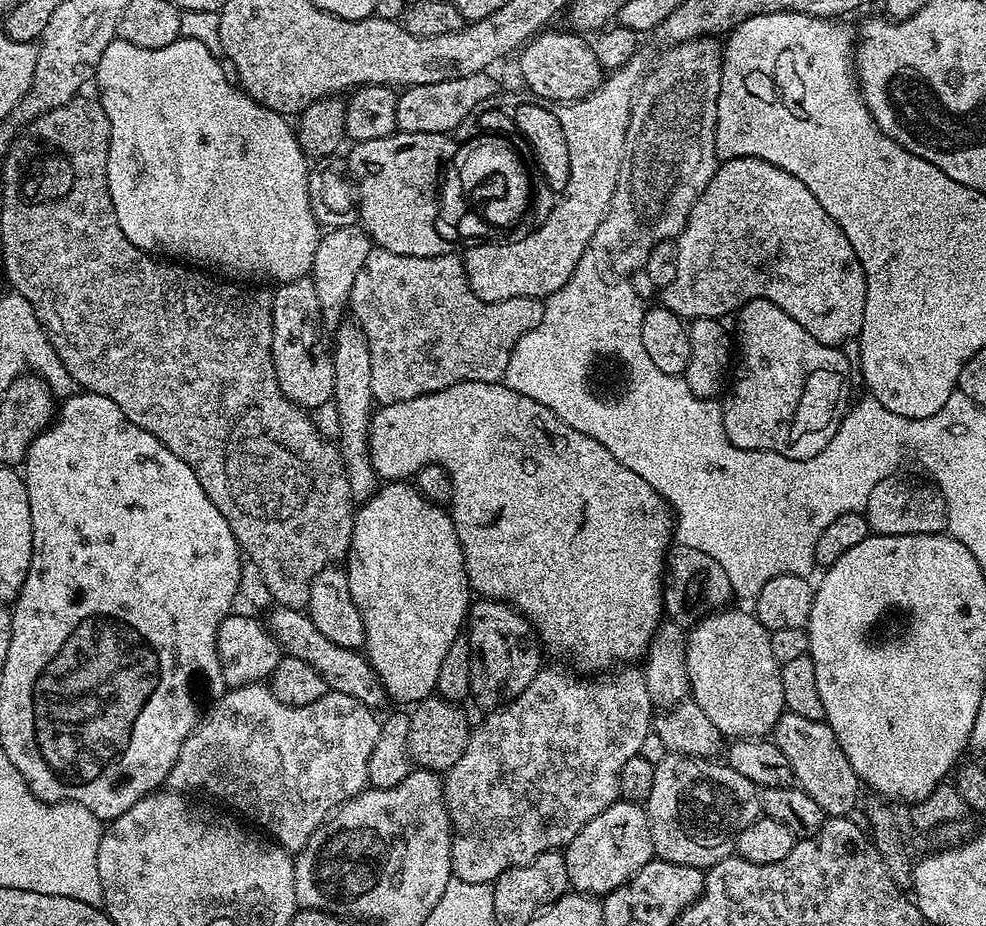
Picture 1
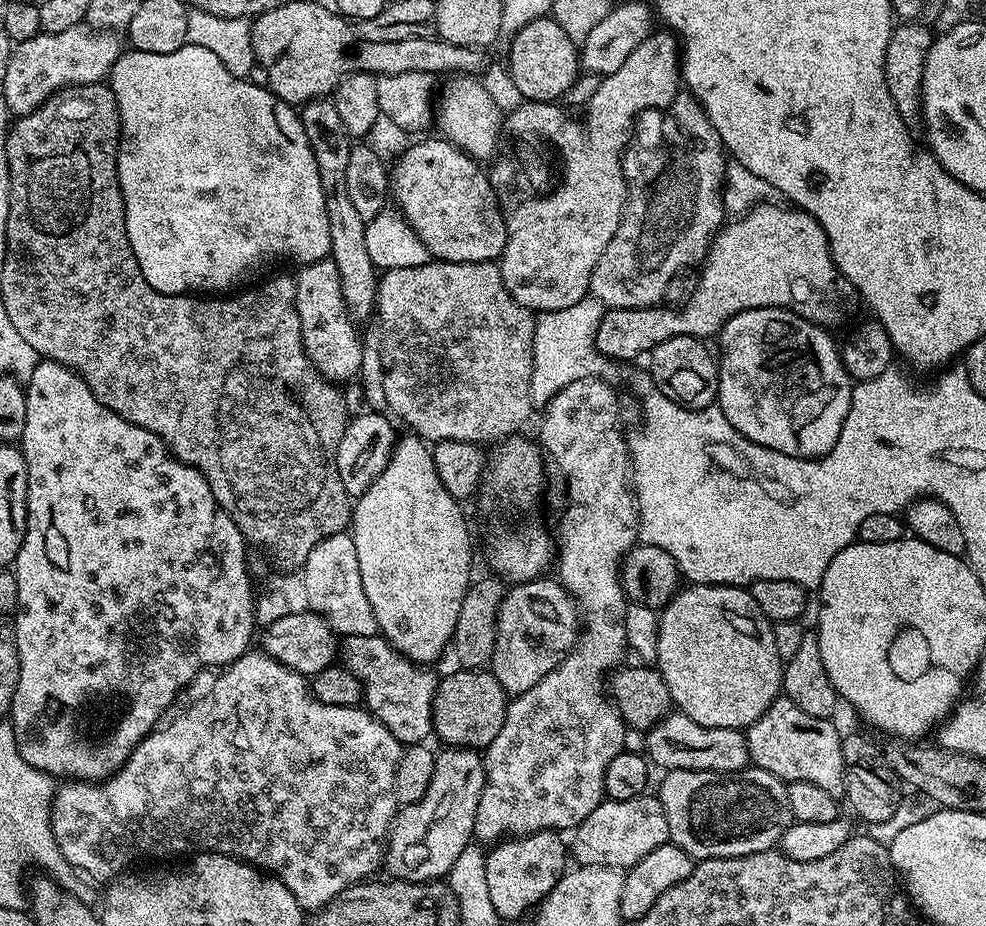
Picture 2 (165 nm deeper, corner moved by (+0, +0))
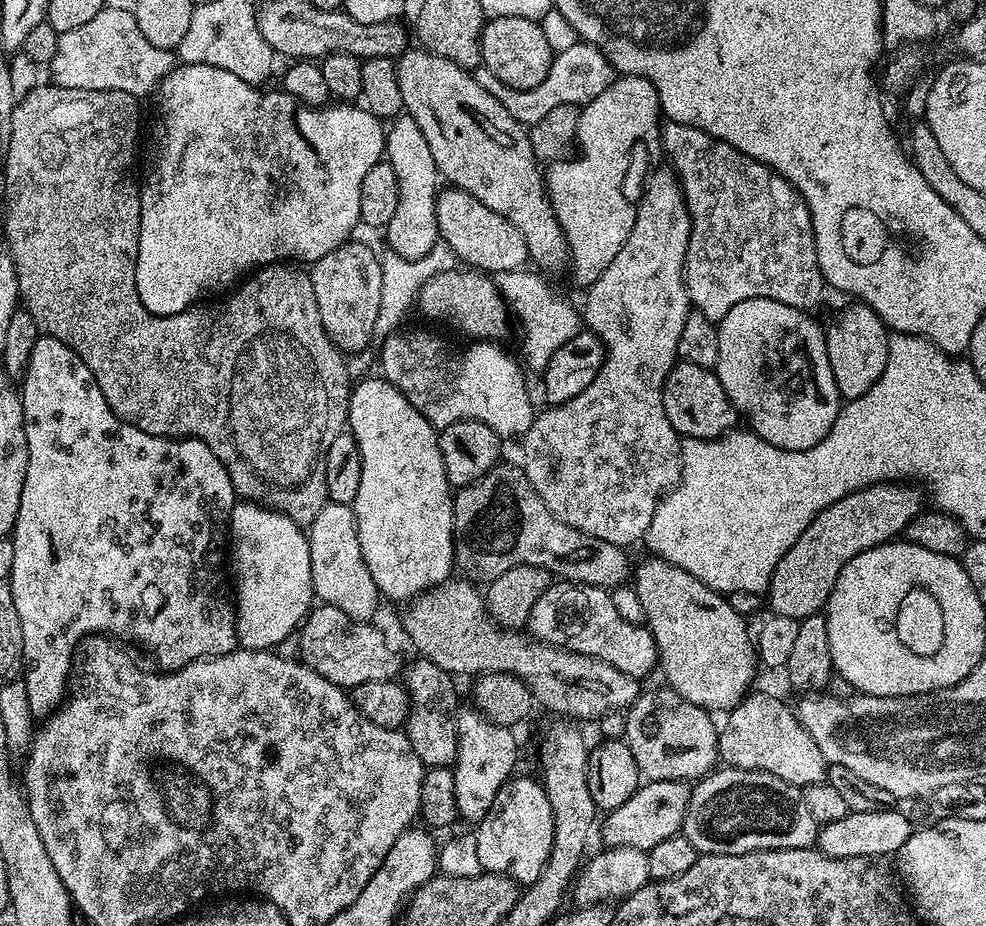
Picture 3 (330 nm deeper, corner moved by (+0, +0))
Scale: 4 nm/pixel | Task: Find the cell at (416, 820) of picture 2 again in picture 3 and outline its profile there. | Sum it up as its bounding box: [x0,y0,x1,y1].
[454,707,517,822]

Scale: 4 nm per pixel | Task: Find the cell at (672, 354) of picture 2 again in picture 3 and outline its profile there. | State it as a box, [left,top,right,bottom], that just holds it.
[662,362,737,440]

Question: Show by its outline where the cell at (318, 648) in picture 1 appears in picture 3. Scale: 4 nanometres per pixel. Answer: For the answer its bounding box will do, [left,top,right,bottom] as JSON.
[402,658,460,769]

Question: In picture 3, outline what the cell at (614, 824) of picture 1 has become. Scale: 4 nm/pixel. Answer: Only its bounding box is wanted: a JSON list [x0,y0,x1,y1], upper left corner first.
[598,780,691,852]

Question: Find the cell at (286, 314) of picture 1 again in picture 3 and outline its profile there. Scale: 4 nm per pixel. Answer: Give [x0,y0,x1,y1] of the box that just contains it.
[310,243,382,354]

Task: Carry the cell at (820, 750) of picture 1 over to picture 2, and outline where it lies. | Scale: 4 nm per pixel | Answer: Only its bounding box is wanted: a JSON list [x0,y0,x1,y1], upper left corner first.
[746,698,844,798]

